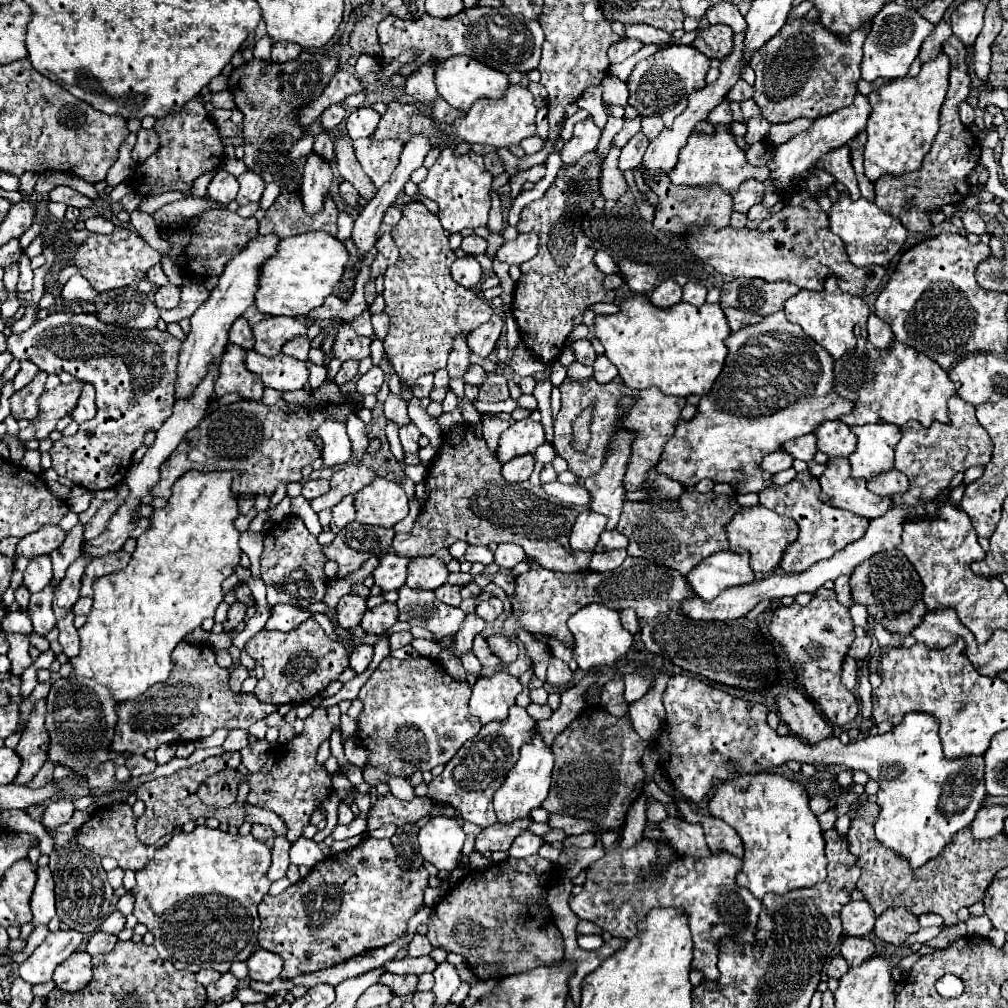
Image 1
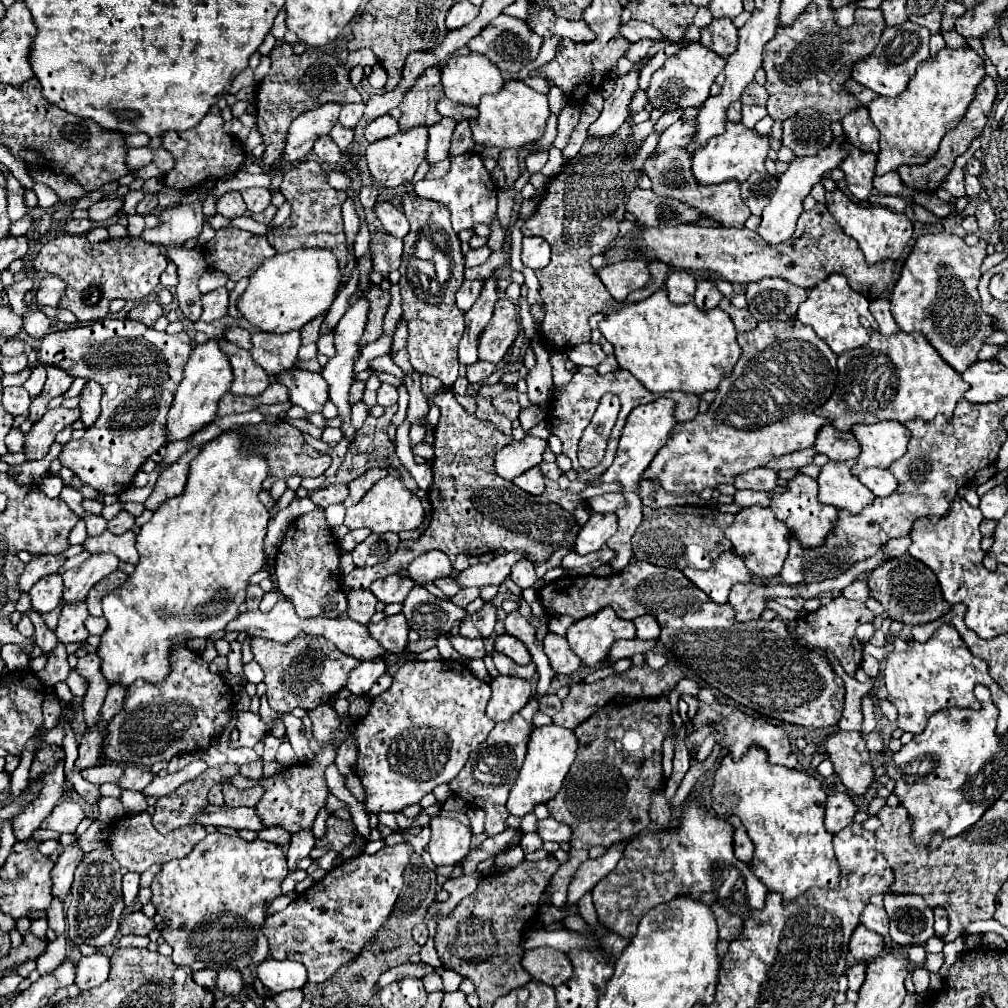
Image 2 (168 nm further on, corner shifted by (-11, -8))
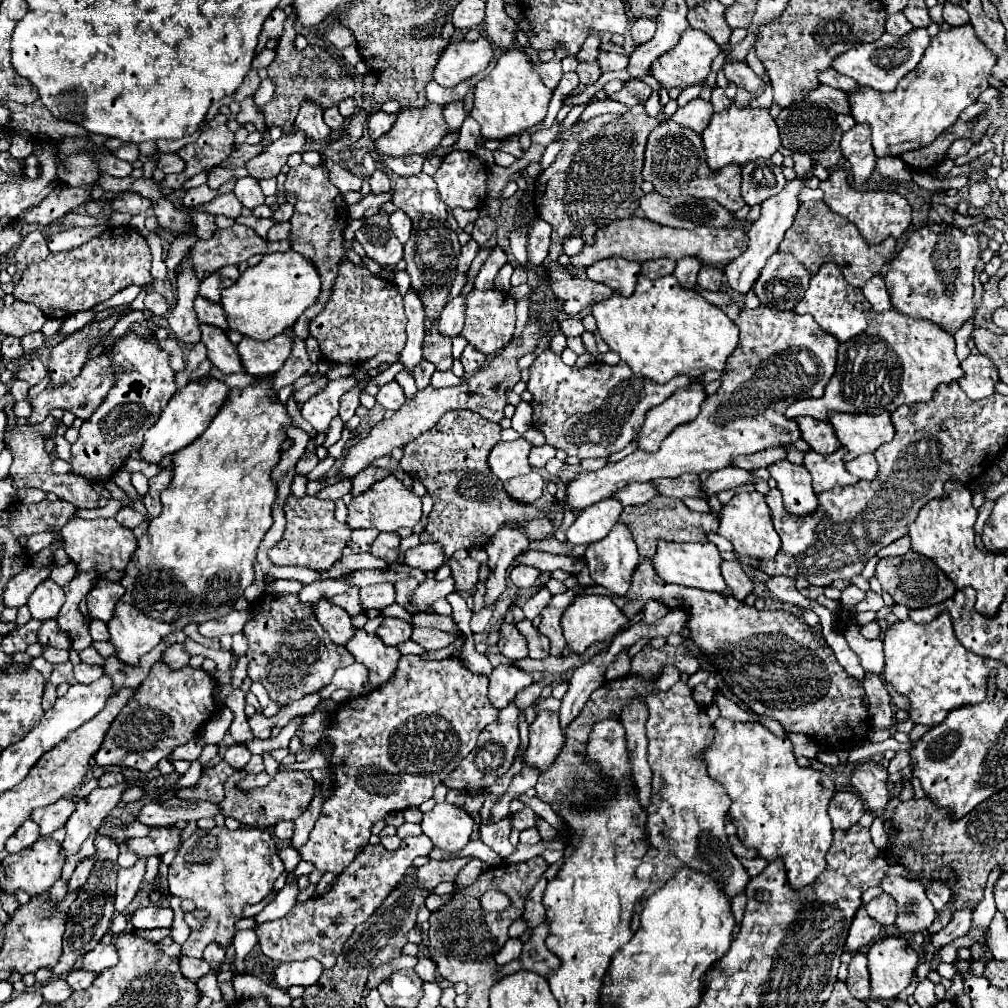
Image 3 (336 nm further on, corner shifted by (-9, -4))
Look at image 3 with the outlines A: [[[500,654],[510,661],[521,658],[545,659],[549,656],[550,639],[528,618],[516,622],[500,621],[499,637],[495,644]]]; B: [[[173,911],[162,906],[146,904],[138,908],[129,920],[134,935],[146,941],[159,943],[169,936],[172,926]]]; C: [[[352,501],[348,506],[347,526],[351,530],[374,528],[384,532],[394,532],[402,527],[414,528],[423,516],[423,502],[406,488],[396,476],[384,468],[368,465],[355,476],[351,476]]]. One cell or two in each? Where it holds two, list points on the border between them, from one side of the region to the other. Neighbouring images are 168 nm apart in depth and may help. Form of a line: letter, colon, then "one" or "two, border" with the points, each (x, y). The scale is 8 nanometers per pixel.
A: two, border (516, 625), (515, 627), (526, 640), (529, 656)
B: two, border (132, 929), (153, 927), (165, 927), (168, 929)
C: two, border (389, 474), (378, 479), (368, 489), (353, 497)

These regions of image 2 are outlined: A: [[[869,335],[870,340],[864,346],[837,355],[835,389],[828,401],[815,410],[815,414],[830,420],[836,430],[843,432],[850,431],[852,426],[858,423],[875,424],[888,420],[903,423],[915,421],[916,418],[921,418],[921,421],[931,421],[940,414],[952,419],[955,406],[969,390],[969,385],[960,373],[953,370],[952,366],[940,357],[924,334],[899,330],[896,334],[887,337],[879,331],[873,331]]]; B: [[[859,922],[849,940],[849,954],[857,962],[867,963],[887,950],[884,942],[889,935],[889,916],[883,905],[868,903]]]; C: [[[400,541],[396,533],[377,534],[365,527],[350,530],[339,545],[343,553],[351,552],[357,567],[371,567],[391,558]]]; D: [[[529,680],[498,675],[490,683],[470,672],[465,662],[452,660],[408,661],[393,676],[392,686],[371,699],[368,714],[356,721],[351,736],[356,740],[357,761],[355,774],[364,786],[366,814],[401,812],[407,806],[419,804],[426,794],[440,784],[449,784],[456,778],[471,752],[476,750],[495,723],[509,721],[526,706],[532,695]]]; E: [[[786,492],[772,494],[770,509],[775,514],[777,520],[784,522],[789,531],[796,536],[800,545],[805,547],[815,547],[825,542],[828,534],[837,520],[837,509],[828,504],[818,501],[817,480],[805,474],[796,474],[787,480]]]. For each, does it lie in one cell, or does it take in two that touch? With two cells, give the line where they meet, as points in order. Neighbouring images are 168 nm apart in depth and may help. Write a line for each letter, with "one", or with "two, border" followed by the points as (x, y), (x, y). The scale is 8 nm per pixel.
A: one
B: two, border (860, 923), (874, 932), (880, 933), (885, 938)
C: two, border (372, 533), (361, 541), (351, 552)
D: two, border (490, 683), (490, 696), (485, 713), (495, 722)
E: one

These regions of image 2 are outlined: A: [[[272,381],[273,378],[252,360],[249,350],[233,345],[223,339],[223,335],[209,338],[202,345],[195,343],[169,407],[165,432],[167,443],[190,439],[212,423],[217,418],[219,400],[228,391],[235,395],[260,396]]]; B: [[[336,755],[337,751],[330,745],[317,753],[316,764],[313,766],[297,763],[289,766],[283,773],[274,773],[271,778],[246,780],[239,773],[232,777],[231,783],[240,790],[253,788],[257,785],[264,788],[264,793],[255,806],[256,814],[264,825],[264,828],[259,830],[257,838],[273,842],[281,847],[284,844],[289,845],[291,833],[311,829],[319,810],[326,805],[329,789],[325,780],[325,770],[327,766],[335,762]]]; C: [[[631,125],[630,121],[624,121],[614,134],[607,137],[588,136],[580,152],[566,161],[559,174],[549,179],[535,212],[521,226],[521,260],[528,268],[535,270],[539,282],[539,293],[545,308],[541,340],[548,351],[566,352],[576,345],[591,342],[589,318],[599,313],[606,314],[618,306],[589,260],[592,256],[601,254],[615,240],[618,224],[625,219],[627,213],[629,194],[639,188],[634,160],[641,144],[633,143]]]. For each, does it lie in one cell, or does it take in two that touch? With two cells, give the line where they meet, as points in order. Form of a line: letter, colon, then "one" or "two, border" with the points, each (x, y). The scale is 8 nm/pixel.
A: two, border (222, 339), (218, 341), (218, 345), (228, 359), (231, 368), (232, 380), (230, 390)
B: two, border (264, 827), (280, 825), (290, 833)
C: two, border (523, 237), (540, 235), (547, 241), (550, 247), (548, 263), (535, 271)

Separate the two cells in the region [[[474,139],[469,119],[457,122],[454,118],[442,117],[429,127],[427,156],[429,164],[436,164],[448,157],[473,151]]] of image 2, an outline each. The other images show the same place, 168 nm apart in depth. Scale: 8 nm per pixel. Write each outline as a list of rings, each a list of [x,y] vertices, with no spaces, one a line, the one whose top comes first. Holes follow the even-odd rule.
[[[442,117],[439,122],[429,127],[427,156],[429,164],[436,164],[449,157],[449,148],[457,121],[454,118]]]
[[[464,119],[461,122],[457,122],[449,148],[449,157],[473,151],[474,144],[470,120]]]

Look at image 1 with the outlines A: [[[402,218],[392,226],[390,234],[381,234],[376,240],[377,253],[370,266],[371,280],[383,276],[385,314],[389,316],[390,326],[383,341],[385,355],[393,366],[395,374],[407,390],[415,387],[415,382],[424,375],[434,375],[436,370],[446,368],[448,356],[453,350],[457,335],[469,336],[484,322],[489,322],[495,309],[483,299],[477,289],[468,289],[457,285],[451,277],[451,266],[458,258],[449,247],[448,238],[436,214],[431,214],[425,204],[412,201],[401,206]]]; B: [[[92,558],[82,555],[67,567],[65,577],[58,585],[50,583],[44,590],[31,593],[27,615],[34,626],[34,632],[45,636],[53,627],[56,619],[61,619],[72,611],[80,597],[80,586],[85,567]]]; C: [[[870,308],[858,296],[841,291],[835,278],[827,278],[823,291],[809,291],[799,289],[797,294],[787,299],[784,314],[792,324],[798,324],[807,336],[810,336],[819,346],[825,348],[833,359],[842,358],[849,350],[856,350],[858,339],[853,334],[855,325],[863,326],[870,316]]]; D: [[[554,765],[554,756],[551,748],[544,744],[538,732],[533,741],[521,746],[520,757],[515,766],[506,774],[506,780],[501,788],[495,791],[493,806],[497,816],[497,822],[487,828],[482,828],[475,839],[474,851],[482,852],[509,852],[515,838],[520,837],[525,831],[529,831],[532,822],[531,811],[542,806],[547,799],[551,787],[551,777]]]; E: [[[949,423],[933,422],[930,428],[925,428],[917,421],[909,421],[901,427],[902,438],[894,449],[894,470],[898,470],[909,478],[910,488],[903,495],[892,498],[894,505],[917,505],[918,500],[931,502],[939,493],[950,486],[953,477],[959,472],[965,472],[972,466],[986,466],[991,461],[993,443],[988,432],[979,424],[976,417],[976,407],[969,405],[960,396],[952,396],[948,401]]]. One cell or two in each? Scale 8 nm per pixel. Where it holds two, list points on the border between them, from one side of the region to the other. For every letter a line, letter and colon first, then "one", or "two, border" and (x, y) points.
A: two, border (390, 232), (390, 236), (397, 249), (397, 259), (383, 275)
B: two, border (56, 585), (51, 603), (52, 612), (56, 618)
C: one
D: two, border (528, 817), (521, 817), (509, 822), (497, 821)
E: one

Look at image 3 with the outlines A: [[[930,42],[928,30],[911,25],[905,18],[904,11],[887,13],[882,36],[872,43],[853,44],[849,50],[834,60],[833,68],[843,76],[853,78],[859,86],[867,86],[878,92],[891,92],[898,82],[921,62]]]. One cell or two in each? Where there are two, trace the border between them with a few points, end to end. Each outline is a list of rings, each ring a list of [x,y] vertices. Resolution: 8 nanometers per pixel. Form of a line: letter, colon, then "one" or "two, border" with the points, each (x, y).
A: two, border (914, 26), (910, 31), (901, 35), (884, 31)

